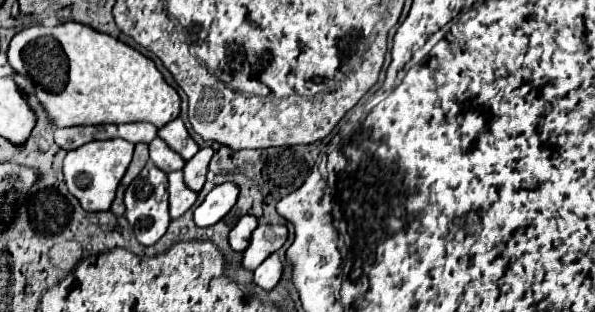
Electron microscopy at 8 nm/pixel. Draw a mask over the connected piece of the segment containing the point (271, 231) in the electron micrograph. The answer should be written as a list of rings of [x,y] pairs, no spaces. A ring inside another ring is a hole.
[[[259,224],[251,236],[251,244],[243,252],[243,268],[255,270],[269,254],[277,252],[285,244],[287,236],[289,232],[285,226]]]

